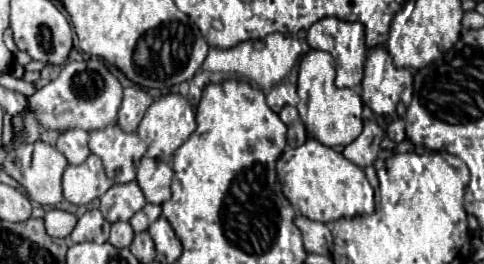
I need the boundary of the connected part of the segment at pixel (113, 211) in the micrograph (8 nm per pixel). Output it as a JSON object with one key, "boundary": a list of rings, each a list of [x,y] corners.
{"boundary":[[[136,181],[122,183],[122,185],[112,185],[100,197],[100,211],[110,223],[128,221],[144,205],[146,205],[146,199],[144,199],[144,193],[140,191]]]}

